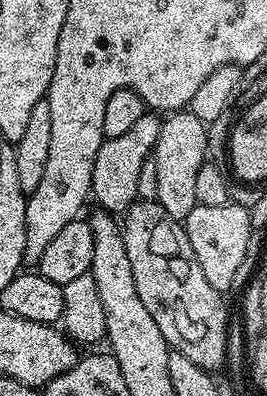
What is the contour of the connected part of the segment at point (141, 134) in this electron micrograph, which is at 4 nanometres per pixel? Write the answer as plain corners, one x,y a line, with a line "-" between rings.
145,112
141,120
136,120
122,136
108,138
103,141
101,148
97,148
97,156
93,160
90,197
98,209
119,216
137,201
139,198
137,180
141,177
141,168
145,168
145,164
152,161
160,132
160,115

